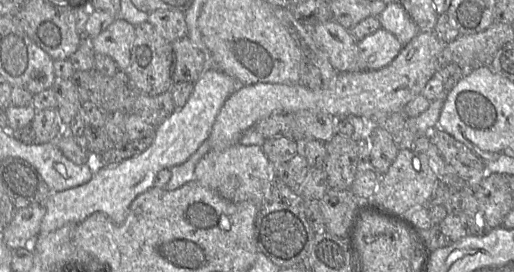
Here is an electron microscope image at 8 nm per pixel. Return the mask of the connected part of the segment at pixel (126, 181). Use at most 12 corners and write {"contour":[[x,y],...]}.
{"contour":[[207,67],[141,154],[51,193],[39,234],[93,213],[121,225],[183,164],[240,84]]}

